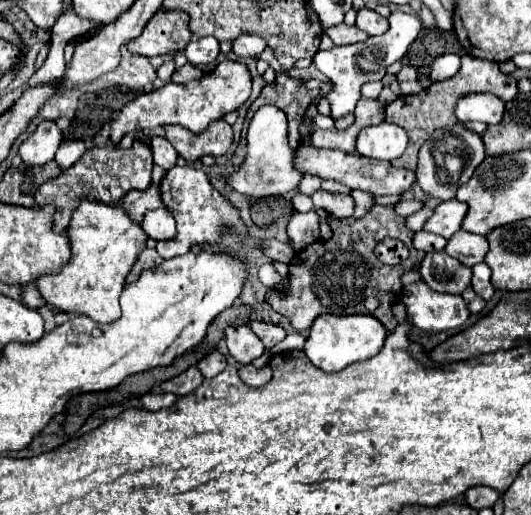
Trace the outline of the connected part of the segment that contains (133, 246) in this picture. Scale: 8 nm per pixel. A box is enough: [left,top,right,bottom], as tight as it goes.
[36,199,148,323]

